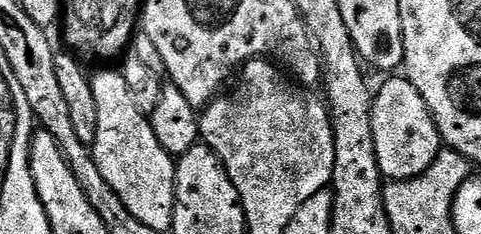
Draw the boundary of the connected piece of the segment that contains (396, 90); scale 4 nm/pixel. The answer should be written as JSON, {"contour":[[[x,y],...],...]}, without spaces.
{"contour":[[[397,77],[386,78],[389,80],[381,88],[376,88],[373,97],[373,140],[382,176],[389,181],[423,175],[443,148],[437,122],[416,84],[408,77],[393,78]]]}

